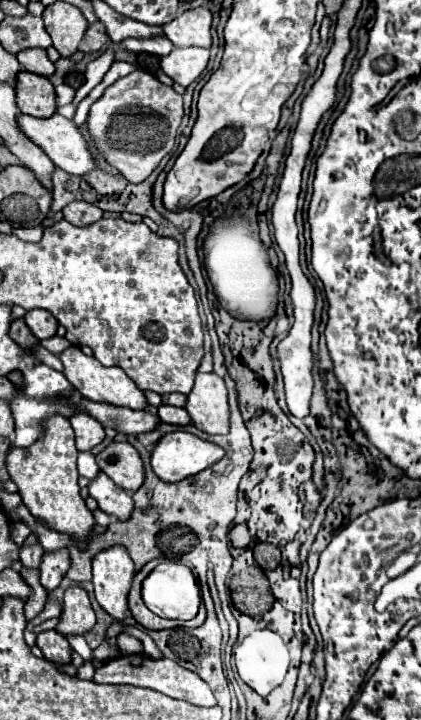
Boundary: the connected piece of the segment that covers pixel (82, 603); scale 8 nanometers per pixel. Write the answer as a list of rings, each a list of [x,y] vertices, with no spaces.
[[[70,586],[70,590],[64,594],[64,612],[56,630],[60,634],[84,634],[94,626],[94,622],[96,616],[86,590],[80,586]]]

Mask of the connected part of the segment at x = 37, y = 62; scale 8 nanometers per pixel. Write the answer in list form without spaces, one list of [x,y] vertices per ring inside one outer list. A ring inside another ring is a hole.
[[[26,48],[16,54],[18,62],[24,70],[38,74],[38,76],[50,76],[54,72],[54,64],[48,60],[44,48]]]

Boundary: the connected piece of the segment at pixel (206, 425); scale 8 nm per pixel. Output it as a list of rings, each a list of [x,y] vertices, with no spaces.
[[[196,372],[196,382],[186,398],[186,412],[190,414],[196,428],[208,434],[228,432],[228,398],[226,384],[214,372]]]

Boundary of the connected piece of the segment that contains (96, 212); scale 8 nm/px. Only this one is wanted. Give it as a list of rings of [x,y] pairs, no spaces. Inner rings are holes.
[[[74,200],[62,210],[62,214],[64,214],[64,220],[68,220],[74,226],[88,226],[88,224],[94,224],[96,220],[100,220],[104,212],[98,206],[94,206],[92,202]]]

